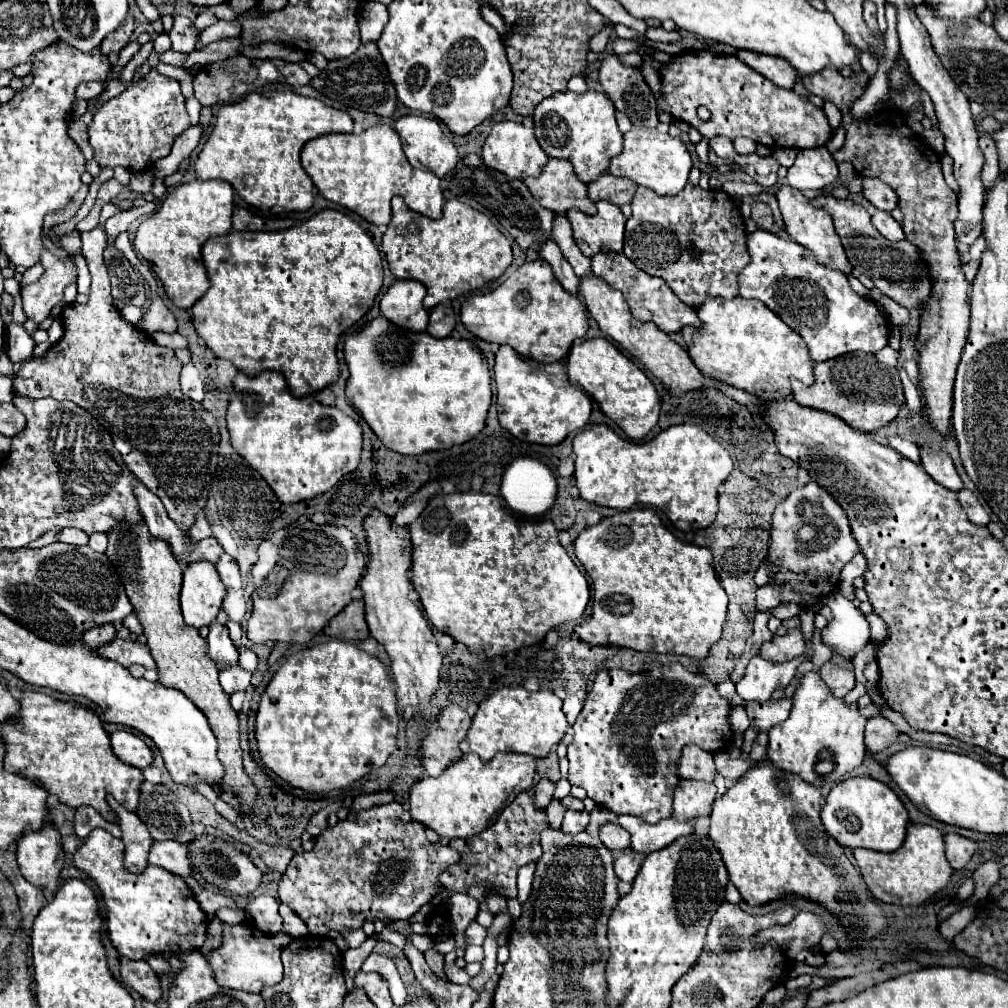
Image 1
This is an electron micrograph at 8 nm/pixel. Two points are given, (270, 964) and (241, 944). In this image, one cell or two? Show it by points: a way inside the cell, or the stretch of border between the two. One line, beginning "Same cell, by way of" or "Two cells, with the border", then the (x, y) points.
Same cell, by way of (255, 959)

